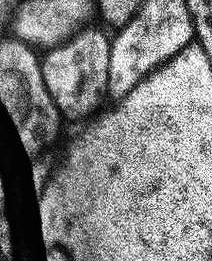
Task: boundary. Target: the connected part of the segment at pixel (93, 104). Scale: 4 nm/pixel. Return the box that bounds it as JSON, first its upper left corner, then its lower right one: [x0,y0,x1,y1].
[41,30,112,118]

